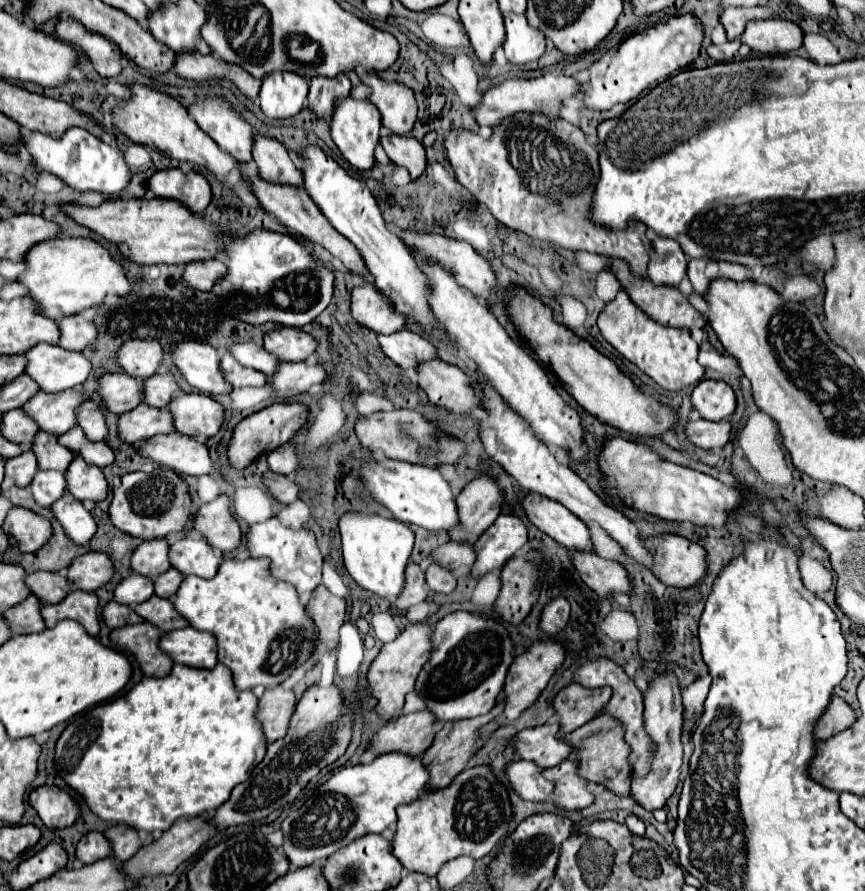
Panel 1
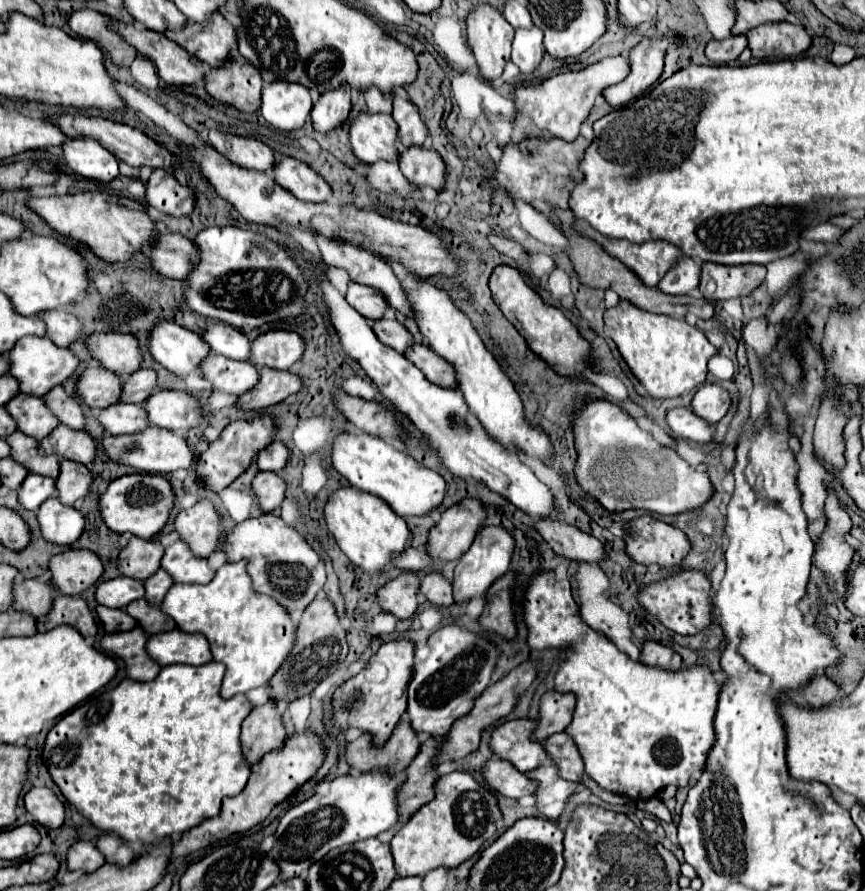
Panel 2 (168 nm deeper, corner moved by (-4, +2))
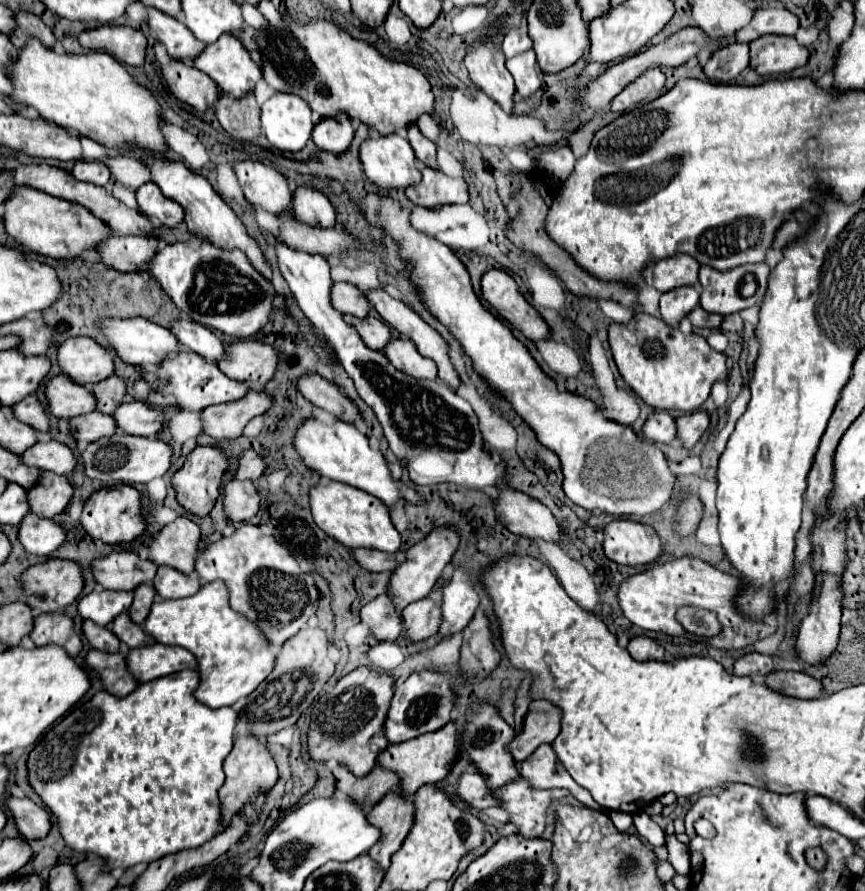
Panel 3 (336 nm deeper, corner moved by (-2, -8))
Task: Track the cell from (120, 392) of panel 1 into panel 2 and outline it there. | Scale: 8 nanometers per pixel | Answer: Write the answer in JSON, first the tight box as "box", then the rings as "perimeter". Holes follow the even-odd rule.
{"box":[76,365,122,409],"perimeter":[[[100,365],[86,367],[76,381],[76,397],[92,409],[104,409],[120,401],[122,379]]]}

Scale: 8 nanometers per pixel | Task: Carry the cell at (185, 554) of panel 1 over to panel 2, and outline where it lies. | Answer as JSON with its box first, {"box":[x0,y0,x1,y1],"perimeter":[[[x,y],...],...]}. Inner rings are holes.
{"box":[162,541,214,583],"perimeter":[[[182,541],[166,547],[162,557],[162,569],[170,573],[174,583],[208,583],[214,577],[208,561],[196,557]]]}

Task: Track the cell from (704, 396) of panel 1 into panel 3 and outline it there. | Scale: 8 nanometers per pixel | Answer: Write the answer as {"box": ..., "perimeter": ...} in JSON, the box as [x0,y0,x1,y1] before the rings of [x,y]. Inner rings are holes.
{"box":[676,409,710,449],"perimeter":[[[698,409],[698,411],[692,411],[692,413],[686,413],[686,415],[678,417],[676,425],[678,425],[678,439],[682,441],[682,445],[686,449],[690,449],[700,441],[700,437],[708,429],[710,415],[702,409]]]}

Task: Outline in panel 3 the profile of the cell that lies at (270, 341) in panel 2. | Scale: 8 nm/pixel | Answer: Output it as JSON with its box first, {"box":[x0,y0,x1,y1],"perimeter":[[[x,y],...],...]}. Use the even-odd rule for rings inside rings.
{"box":[218,339,278,387],"perimeter":[[[240,339],[234,341],[230,345],[226,345],[226,361],[222,361],[222,365],[218,365],[222,369],[222,373],[226,373],[232,379],[238,381],[252,381],[258,387],[264,387],[276,373],[278,367],[278,351],[268,345],[268,343],[260,343],[260,341],[252,341],[252,339]]]}

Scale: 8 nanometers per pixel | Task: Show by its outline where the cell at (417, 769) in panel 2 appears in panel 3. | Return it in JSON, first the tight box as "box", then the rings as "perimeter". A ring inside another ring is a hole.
{"box":[368,789,414,869],"perimeter":[[[402,789],[390,791],[374,809],[368,813],[370,823],[382,829],[382,837],[378,845],[374,845],[368,853],[372,853],[374,861],[378,861],[384,869],[390,865],[392,853],[396,853],[406,839],[408,831],[414,823],[414,801],[402,795]]]}

